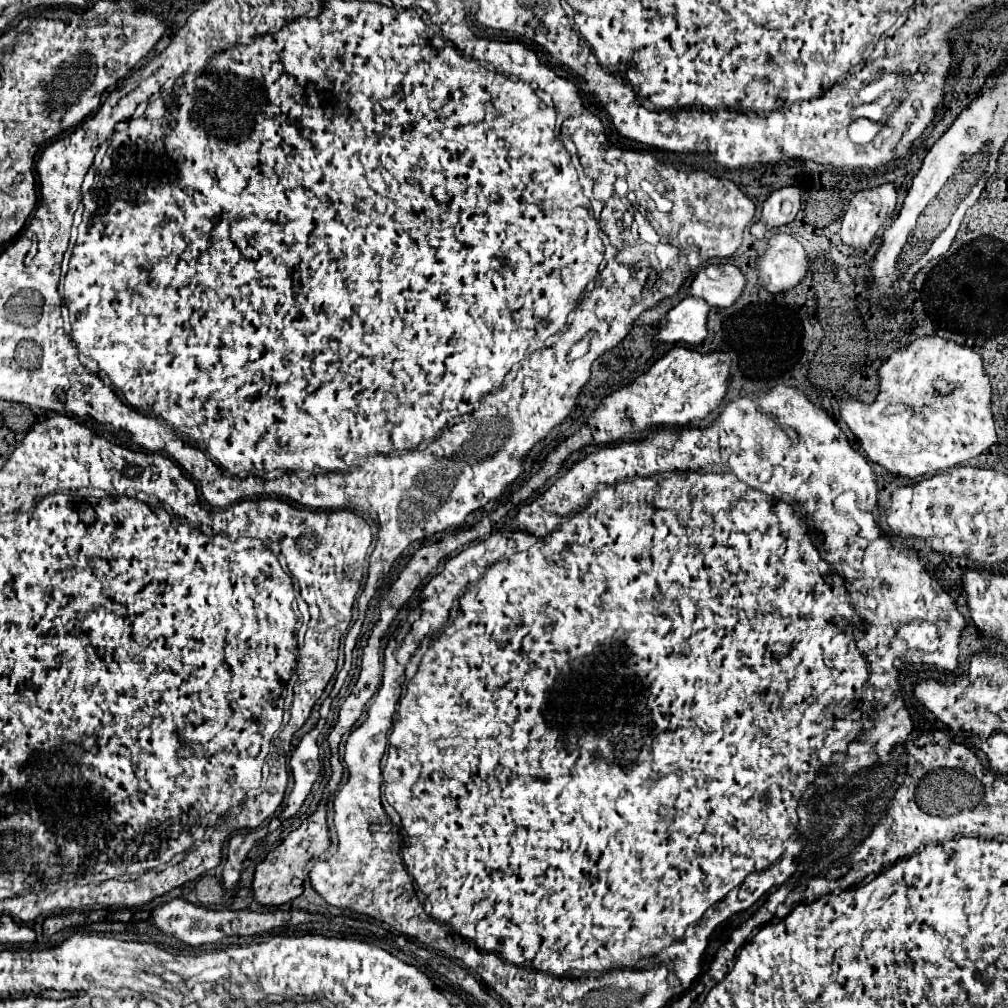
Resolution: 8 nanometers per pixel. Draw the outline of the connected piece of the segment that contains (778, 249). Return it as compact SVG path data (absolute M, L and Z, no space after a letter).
M785 233L769 239L767 251L759 263L759 283L769 293L785 293L801 285L809 273L809 255L805 247Z

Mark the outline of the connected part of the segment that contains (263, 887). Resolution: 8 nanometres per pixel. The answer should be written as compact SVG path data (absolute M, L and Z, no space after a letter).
M321 799L317 811L311 815L311 821L313 821L313 823L319 823L323 829L321 829L317 835L311 835L311 833L307 831L307 823L303 823L299 829L295 829L293 833L289 833L289 835L281 841L281 845L279 845L275 851L271 851L271 853L257 865L255 875L253 875L253 887L251 887L255 901L259 901L261 905L271 907L271 905L283 905L283 903L287 903L287 901L291 901L291 899L295 899L295 897L299 897L299 895L303 893L303 891L289 891L287 887L289 887L289 883L291 883L293 877L303 879L307 861L309 861L309 859L317 859L317 857L327 849L327 845L331 843L331 841L329 841L329 833L327 833L327 825L325 825L325 813L327 813L325 799Z

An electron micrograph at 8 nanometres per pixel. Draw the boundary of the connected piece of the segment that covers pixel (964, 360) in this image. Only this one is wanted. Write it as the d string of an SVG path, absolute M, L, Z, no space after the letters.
M917 337L889 355L877 371L879 395L873 405L841 403L841 417L859 439L867 459L883 465L895 475L921 477L935 471L947 471L959 463L977 457L997 441L995 419L991 411L993 387L983 369L983 359L971 347L945 337Z

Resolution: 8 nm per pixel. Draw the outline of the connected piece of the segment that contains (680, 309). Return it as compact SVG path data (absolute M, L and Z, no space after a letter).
M685 297L659 323L659 333L655 339L665 343L687 343L687 345L703 343L703 339L707 337L709 309L711 307L703 299Z

